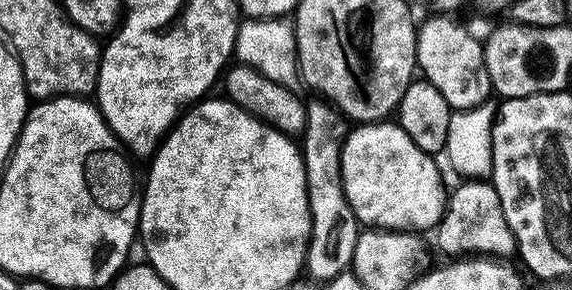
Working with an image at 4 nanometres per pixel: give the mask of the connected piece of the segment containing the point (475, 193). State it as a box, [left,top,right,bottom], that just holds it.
[434,180,517,260]

